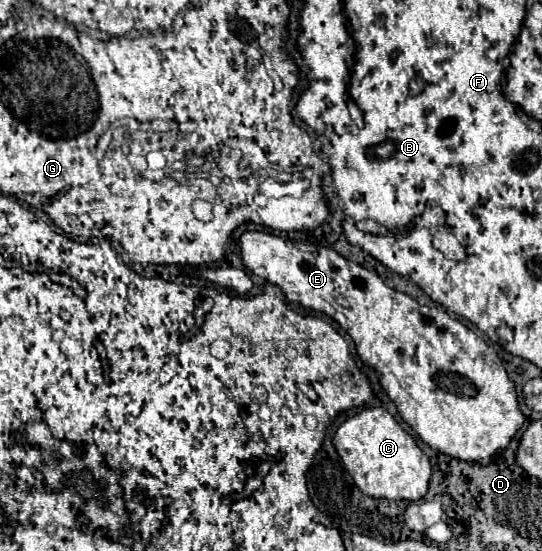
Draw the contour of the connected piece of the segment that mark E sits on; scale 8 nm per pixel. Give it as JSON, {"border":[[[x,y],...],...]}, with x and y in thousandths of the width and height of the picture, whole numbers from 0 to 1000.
{"border":[[[456,417],[441,428],[441,457],[448,479],[470,501],[489,505],[496,515],[511,519],[533,548],[603,570],[651,613],[659,646],[670,653],[673,664],[685,664],[699,675],[707,711],[714,711],[714,719],[729,730],[740,759],[788,809],[825,828],[869,835],[891,846],[924,828],[924,820],[943,802],[946,788],[965,770],[965,751],[958,744],[950,701],[939,690],[928,657],[891,621],[891,613],[862,599],[817,559],[792,559],[769,552],[758,537],[710,519],[696,494],[685,494],[648,472],[637,472],[611,450],[563,457],[533,436],[511,432],[493,421]]]}

